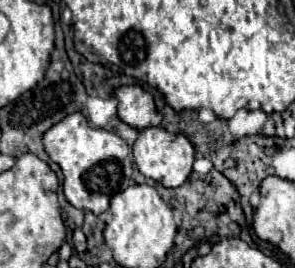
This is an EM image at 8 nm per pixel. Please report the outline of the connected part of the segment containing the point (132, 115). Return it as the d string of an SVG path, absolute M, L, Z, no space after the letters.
M121 86L115 90L119 100L119 118L129 126L143 130L149 126L161 126L163 114L155 106L155 98L141 86Z

